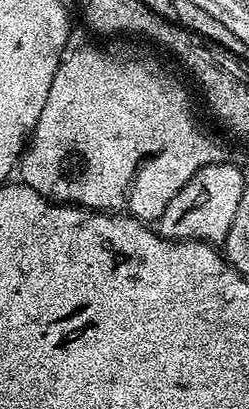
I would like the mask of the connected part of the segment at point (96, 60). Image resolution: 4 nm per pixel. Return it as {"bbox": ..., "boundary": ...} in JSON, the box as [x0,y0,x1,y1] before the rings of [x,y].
{"bbox":[17,44,232,222],"boundary":[[[91,44],[70,52],[60,59],[41,118],[37,118],[37,126],[17,165],[18,179],[46,200],[155,222],[165,206],[173,202],[173,194],[197,170],[232,159],[229,145],[199,129],[182,82],[170,76],[157,61],[147,56],[118,56]]]}

